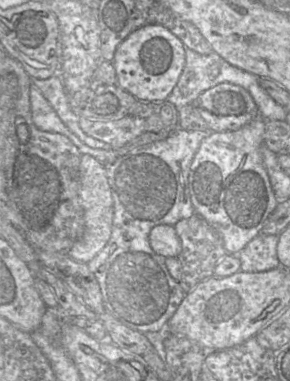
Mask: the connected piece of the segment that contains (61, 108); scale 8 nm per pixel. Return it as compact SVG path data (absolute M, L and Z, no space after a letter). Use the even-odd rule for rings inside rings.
M59 74L47 79L31 79L52 108L57 113L62 122L87 146L96 149L113 149L109 144L99 141L87 135L79 125L79 116L71 109L68 95L65 91L62 79Z

